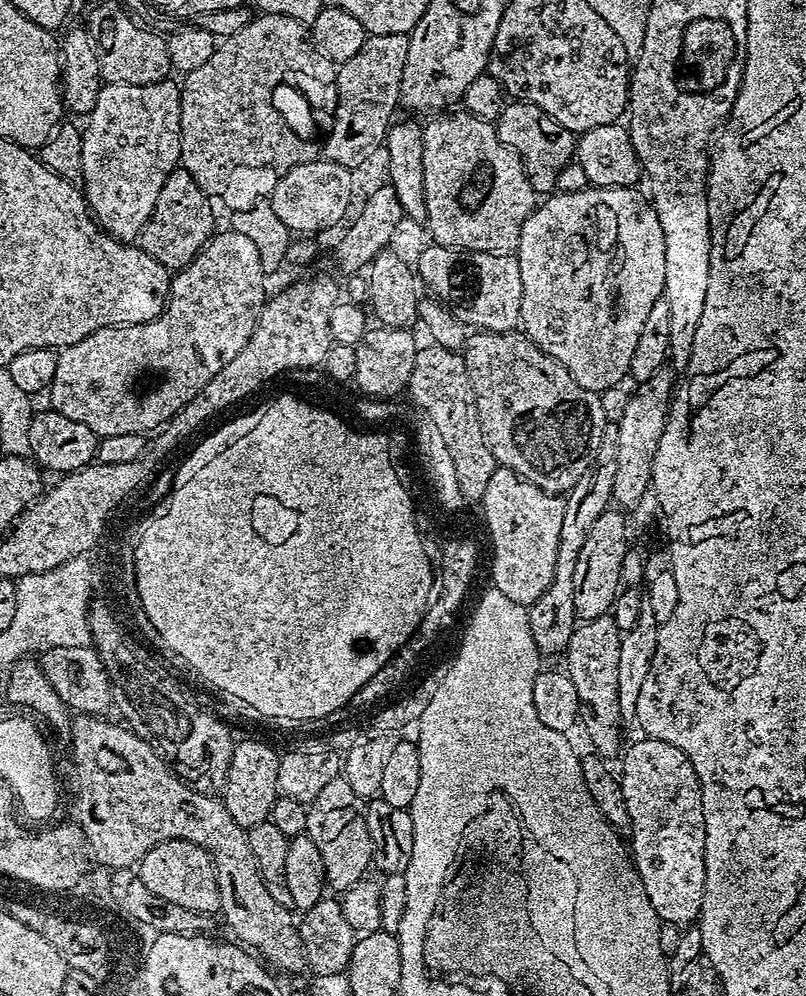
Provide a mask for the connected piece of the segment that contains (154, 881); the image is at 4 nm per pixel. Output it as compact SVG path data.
M164 840L141 858L138 875L142 882L146 882L150 891L158 894L158 898L166 898L166 902L187 906L189 910L219 913L220 895L216 881L216 865L212 855L196 844L185 840Z

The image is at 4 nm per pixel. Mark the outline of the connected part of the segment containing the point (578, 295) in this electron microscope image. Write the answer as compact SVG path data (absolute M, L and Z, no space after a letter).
M589 186L578 194L562 194L556 192L549 195L548 200L539 205L527 222L522 226L520 235L520 247L518 259L522 270L522 310L520 311L520 324L525 336L532 343L537 344L546 355L554 358L582 386L591 392L605 392L607 388L617 387L620 379L628 376L630 358L634 354L634 346L638 346L638 337L642 335L642 326L646 323L646 317L664 295L664 283L666 282L666 242L662 238L662 226L658 222L658 214L652 208L647 199L644 200L636 193L635 187L630 188L594 188Z

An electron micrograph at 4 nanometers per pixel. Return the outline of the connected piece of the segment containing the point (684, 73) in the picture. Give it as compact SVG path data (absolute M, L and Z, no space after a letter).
M694 16L688 22L684 22L682 30L680 30L680 44L678 44L678 52L672 64L672 82L676 88L676 94L686 98L704 98L704 96L714 96L714 92L720 94L720 100L724 98L724 104L730 105L730 100L736 100L736 95L740 92L740 87L744 81L744 67L746 66L746 58L748 57L748 36L742 36L734 30L734 26L728 24L726 18L718 18L718 16Z

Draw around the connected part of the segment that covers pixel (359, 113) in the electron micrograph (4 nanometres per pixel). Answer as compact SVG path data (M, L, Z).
M405 34L365 35L362 50L354 54L336 69L336 112L330 118L332 129L328 137L322 140L323 159L334 162L349 170L357 170L383 145L390 125L397 115L396 108L400 104L400 87L402 86L402 70L406 66L406 50L408 36Z

